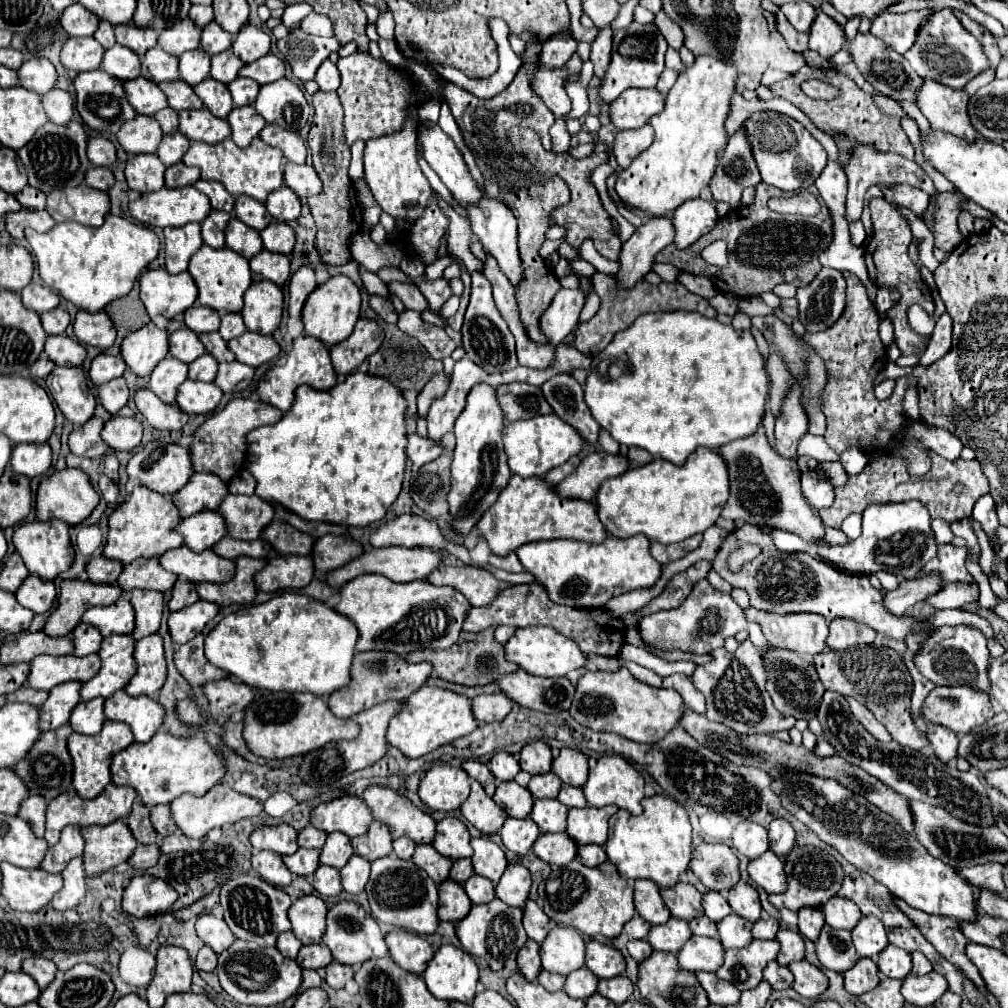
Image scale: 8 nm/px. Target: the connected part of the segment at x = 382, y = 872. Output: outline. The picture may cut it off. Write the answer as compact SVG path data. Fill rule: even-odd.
M393 854L385 858L377 858L371 864L371 878L365 890L371 904L371 916L375 920L387 922L417 934L433 934L437 930L439 926L437 884L411 860L401 860Z

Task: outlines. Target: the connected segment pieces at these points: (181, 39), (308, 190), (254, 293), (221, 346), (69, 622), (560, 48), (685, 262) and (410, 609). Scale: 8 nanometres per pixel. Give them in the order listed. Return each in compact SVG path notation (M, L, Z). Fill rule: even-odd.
M183 20L159 34L159 46L173 56L181 56L187 50L199 48L199 38L201 28L195 26L191 20Z
M287 162L283 180L285 180L285 186L289 186L299 198L309 198L321 192L321 180L317 172L307 164L299 166L299 164Z
M269 280L253 282L247 288L243 300L245 306L241 310L241 316L249 332L273 334L279 328L285 302L283 290L277 284Z
M209 332L209 334L199 334L199 338L201 338L201 342L205 344L207 352L213 354L213 356L221 362L221 360L223 360L223 352L227 350L227 344L225 344L225 340L221 338L221 334L219 334L219 332Z
M63 580L59 584L57 608L47 618L43 632L47 636L67 636L79 624L83 612L93 606L109 606L121 598L115 584L93 584L89 580Z
M565 32L555 34L553 38L549 38L543 44L543 52L539 56L539 64L541 66L549 66L549 68L561 68L573 56L575 48L577 48L577 42L571 36L567 36Z
M761 182L757 186L757 196L751 206L737 208L721 216L717 226L709 234L705 234L685 250L677 250L673 244L669 244L657 254L655 260L673 264L681 272L691 272L691 274L695 272L697 276L709 276L719 292L727 292L737 298L751 298L763 292L771 292L777 284L783 282L795 286L809 286L809 282L813 282L813 278L821 270L819 252L827 248L831 242L829 208L823 204L821 212L813 218L791 220L791 218L781 218L781 214L777 212L771 212L767 208L767 200L769 200L769 186ZM715 240L727 242L727 250L729 250L727 270L709 266L699 254L705 246L709 246Z
M379 574L357 576L351 582L347 582L345 586L341 586L339 594L341 594L341 600L335 606L335 610L339 614L343 614L345 618L353 620L353 624L357 626L359 640L355 644L355 650L359 650L359 652L385 650L385 652L395 652L399 656L405 656L405 654L415 652L415 650L445 650L457 642L463 620L467 616L467 610L471 608L471 604L459 592L451 600L445 600L445 588L433 586L427 580L395 584L389 578L383 578Z

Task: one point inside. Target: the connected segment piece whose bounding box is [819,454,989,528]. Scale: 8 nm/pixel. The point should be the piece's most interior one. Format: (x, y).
(886, 480)

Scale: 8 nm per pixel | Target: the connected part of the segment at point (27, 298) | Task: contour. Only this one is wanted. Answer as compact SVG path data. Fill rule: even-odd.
M31 282L29 286L23 288L23 304L29 310L35 310L37 314L43 314L43 312L59 306L59 296L53 290L49 290L47 286Z

